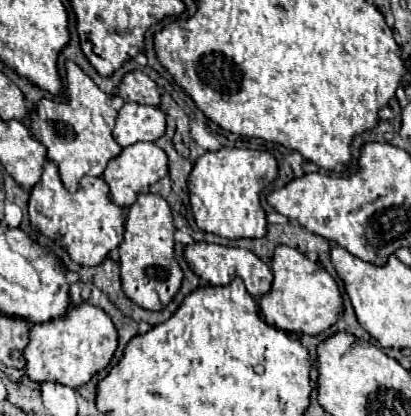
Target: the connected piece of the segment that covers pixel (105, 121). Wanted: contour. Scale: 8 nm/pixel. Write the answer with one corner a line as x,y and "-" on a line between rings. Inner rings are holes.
65,61
65,99
39,99
35,109
27,113
25,125
33,139
47,147
47,159
57,163
65,189
77,191
81,177
103,175
107,161
121,153
121,147
111,133
115,119
117,111
111,105
111,97
103,93
73,61

